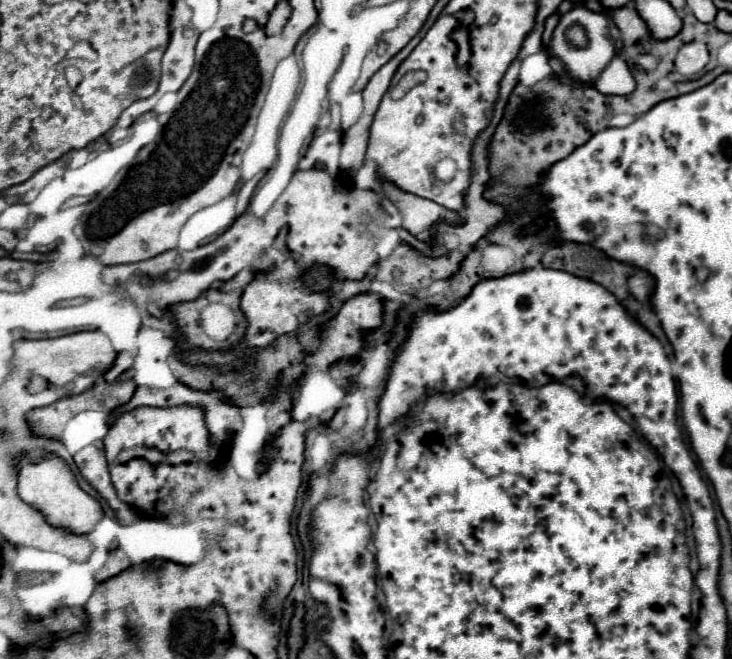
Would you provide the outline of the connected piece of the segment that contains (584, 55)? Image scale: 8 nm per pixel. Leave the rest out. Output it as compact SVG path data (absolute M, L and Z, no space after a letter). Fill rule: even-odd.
M575 6L573 10L569 10L567 14L563 14L559 18L559 24L555 26L553 30L553 38L551 38L551 50L553 54L565 64L565 68L569 70L569 74L577 80L583 80L583 82L593 82L601 70L609 64L609 60L615 56L615 42L611 38L611 32L609 32L609 20L605 14L599 14L599 12L591 12L589 8L585 6ZM571 24L581 24L587 34L589 34L589 48L581 50L581 48L575 48L567 42L565 38L565 30L571 26Z

